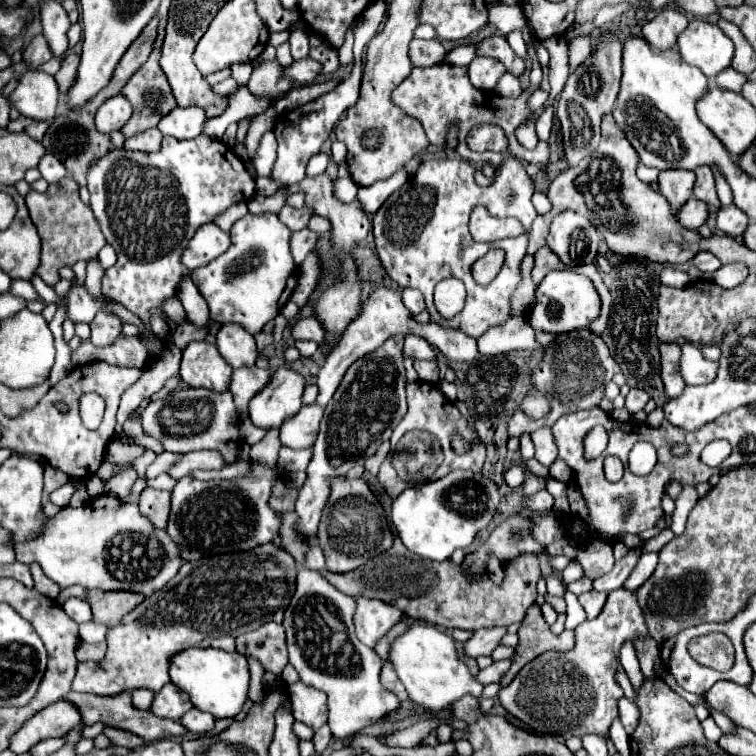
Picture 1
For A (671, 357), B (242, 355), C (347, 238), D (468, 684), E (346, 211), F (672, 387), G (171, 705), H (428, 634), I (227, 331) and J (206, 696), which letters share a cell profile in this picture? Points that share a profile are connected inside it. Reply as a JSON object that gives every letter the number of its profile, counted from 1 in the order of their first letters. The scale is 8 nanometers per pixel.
{"A":1,"B":2,"C":3,"D":4,"E":3,"F":1,"G":5,"H":4,"I":2,"J":6}

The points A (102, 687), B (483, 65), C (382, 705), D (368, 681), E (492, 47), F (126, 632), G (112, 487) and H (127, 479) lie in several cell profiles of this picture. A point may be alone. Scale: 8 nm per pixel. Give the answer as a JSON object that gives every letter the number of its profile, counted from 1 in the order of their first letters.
{"A":1,"B":2,"C":3,"D":3,"E":4,"F":1,"G":5,"H":5}

